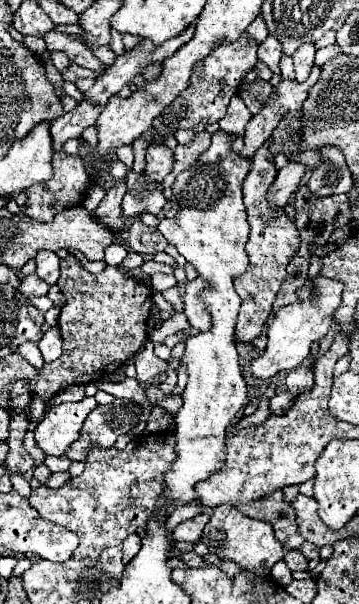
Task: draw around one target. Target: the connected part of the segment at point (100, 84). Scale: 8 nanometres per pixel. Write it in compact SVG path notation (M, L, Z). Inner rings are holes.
M194 22L194 24L190 24L190 28L186 28L186 32L182 32L180 35L167 40L164 44L156 46L154 42L146 40L144 44L136 46L136 50L130 50L130 52L124 52L122 56L118 56L118 58L116 58L116 62L114 62L112 66L108 66L108 70L104 70L104 74L102 74L102 76L98 76L98 78L96 78L94 86L92 86L92 88L84 94L82 102L78 102L78 106L76 106L72 112L66 112L64 116L60 116L60 118L56 118L56 120L52 122L52 126L50 126L50 128L52 128L54 152L58 152L58 150L64 146L64 142L66 142L66 140L70 140L70 138L80 138L80 136L82 136L82 132L84 132L88 126L92 126L92 124L94 124L94 120L96 120L96 118L98 118L98 114L104 110L104 106L108 104L108 100L110 100L114 94L118 94L118 92L122 90L122 86L124 86L124 84L132 82L132 80L134 80L134 76L136 76L136 74L140 74L140 72L142 72L142 68L146 68L146 64L161 63L164 58L169 58L178 49L180 49L180 46L188 44L188 42L192 40L192 36L194 36L194 30L196 30L196 22Z

